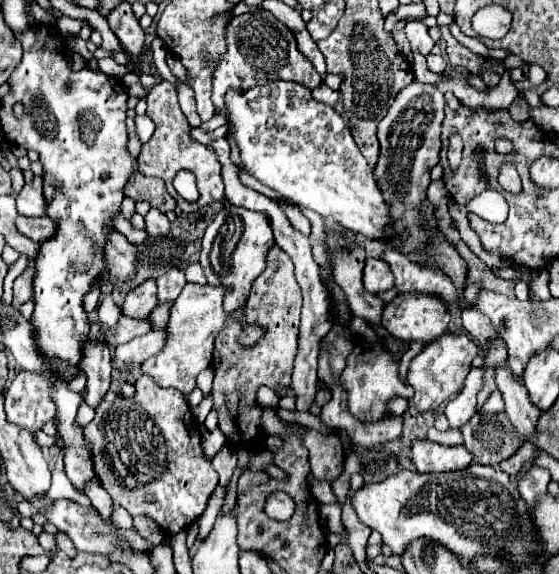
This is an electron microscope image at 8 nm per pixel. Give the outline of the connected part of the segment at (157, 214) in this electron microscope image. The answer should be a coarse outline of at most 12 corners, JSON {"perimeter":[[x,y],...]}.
{"perimeter":[[162,211],[146,213],[146,233],[150,237],[164,235],[170,221]]}

